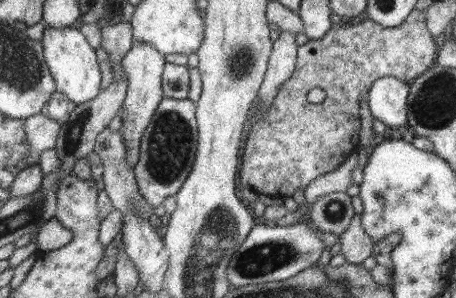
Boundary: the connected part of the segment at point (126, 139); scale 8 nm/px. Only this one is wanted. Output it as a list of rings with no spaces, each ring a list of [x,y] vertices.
[[[133,41],[132,49],[124,57],[123,73],[126,77],[128,88],[120,113],[123,117],[123,125],[119,134],[123,136],[125,161],[129,167],[134,168],[140,161],[141,139],[144,137],[144,131],[148,128],[149,123],[152,122],[157,106],[163,101],[163,77],[167,63],[164,53],[161,53],[156,47],[140,41]]]

